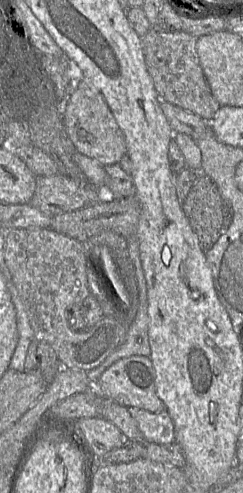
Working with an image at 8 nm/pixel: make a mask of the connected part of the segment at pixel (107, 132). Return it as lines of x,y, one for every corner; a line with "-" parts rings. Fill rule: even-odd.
81,80
68,102
60,108
65,131
77,152
97,160
102,165
117,164
127,154
127,148
109,106
90,82

